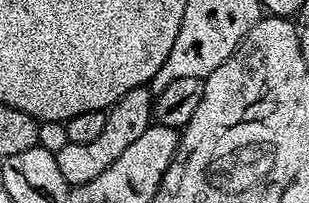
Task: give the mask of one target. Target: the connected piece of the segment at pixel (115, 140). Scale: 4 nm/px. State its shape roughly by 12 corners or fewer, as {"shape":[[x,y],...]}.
{"shape":[[151,88],[126,91],[94,143],[56,153],[69,187],[102,175],[154,121]]}

